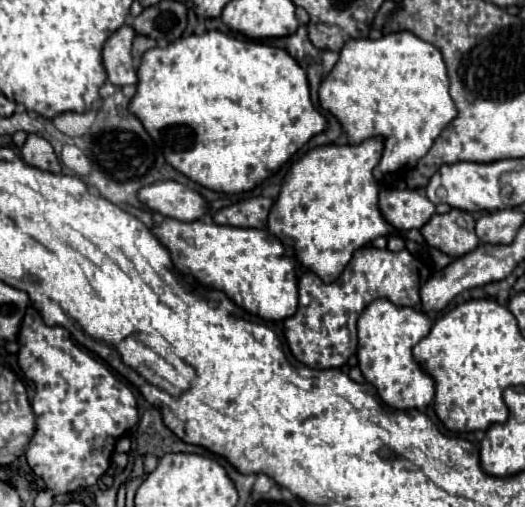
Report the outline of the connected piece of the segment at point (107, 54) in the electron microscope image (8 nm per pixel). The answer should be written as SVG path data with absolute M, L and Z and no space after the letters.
M123 25L103 45L103 67L107 71L107 81L115 87L137 83L137 73L131 61L133 37L135 31L129 25Z

